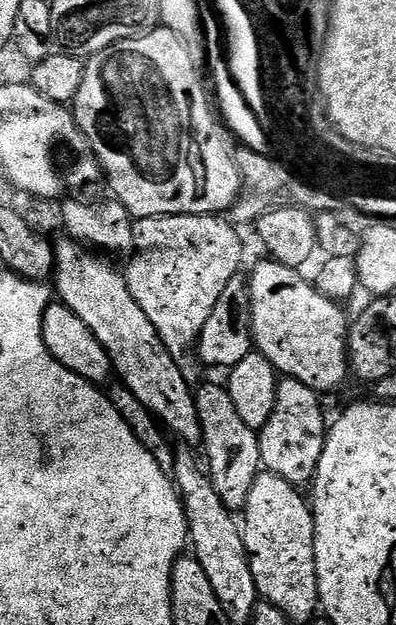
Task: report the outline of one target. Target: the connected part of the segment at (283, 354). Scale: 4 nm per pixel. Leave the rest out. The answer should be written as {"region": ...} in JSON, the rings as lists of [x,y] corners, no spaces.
{"region":[[[263,259],[263,262],[249,273],[251,286],[251,335],[253,345],[258,352],[265,354],[276,371],[283,377],[292,377],[305,387],[315,390],[320,395],[339,389],[349,378],[349,362],[347,360],[347,334],[349,317],[343,314],[344,306],[332,301],[330,297],[320,293],[310,280],[303,278],[298,269],[285,267],[279,261]]]}

